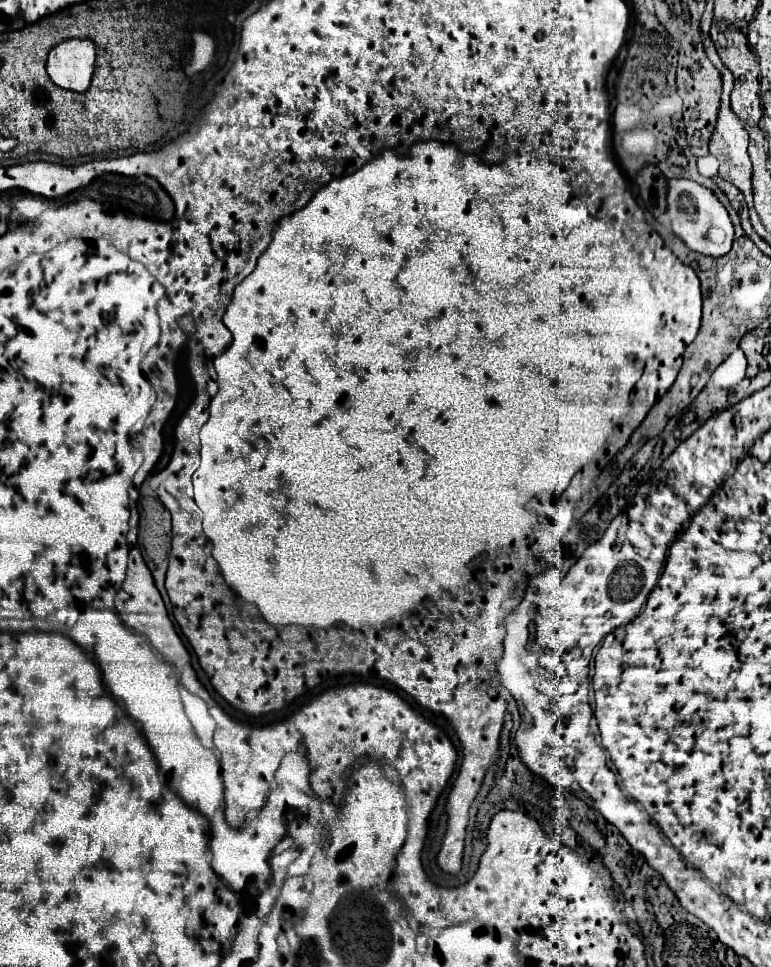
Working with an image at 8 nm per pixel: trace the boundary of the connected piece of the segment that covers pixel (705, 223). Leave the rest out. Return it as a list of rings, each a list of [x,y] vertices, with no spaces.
[[[670,180],[668,188],[668,218],[672,224],[674,234],[694,252],[704,256],[724,256],[730,252],[734,242],[734,224],[726,212],[726,208],[720,204],[720,200],[704,186],[692,182],[692,180]]]

